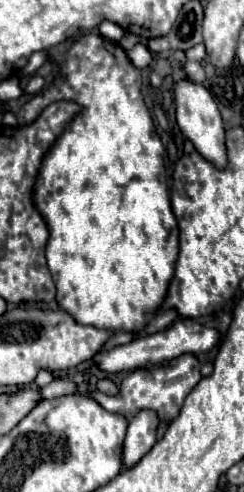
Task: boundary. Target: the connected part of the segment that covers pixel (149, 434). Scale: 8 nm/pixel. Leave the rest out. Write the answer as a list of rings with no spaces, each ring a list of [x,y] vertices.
[[[143,409],[131,421],[127,429],[127,437],[123,443],[123,465],[125,469],[133,467],[157,441],[159,417],[155,411]]]

